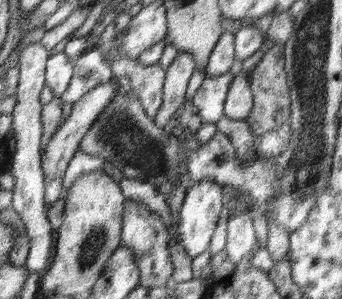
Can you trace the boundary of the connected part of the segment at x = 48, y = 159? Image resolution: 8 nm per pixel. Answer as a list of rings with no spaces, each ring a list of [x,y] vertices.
[[[117,78],[109,80],[107,83],[97,85],[88,91],[81,99],[78,99],[72,105],[72,111],[65,122],[59,127],[50,142],[47,143],[44,152],[42,153],[42,170],[44,173],[45,183],[51,183],[53,179],[63,175],[69,165],[69,161],[75,153],[78,151],[79,141],[81,141],[82,135],[92,126],[92,123],[100,116],[102,109],[110,102],[111,96],[114,91],[119,87]]]

